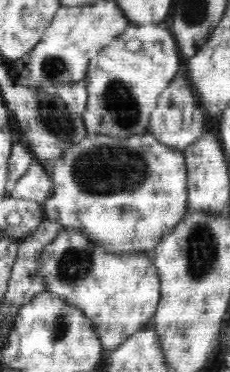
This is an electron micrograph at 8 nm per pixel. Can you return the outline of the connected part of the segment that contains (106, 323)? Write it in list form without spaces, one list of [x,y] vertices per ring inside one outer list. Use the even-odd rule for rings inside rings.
[[[79,228],[60,231],[55,240],[43,248],[39,275],[44,279],[45,292],[57,294],[91,319],[105,352],[115,350],[129,336],[150,324],[161,298],[159,273],[147,253],[105,252]]]

